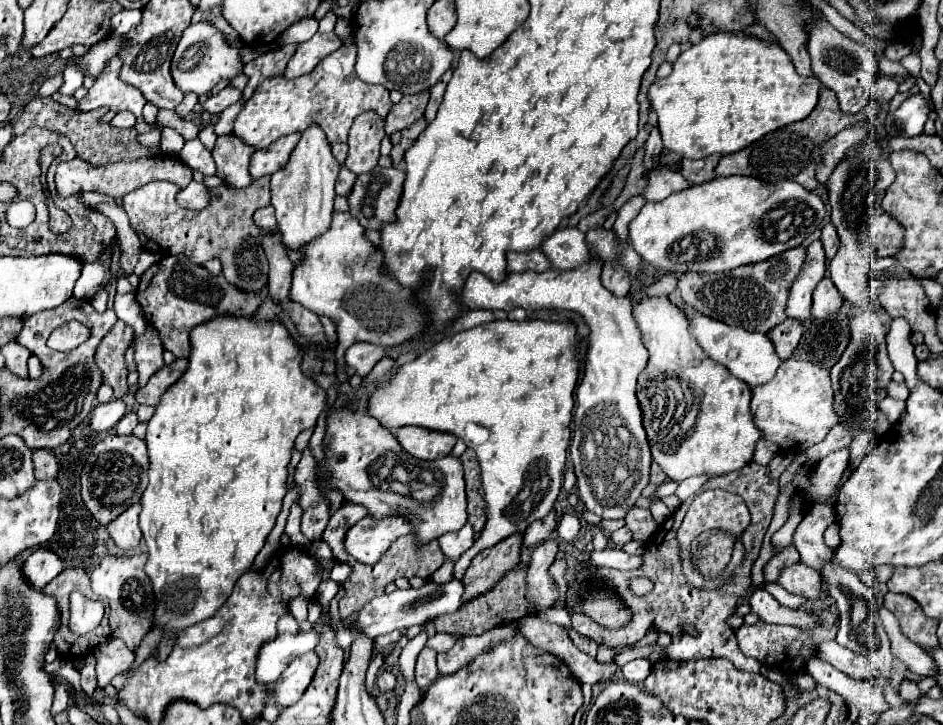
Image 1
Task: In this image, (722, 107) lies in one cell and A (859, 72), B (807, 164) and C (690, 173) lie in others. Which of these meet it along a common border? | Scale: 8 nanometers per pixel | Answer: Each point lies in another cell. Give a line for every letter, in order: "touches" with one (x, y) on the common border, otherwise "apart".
A: touches (818, 79)
B: touches (779, 127)
C: touches (702, 157)

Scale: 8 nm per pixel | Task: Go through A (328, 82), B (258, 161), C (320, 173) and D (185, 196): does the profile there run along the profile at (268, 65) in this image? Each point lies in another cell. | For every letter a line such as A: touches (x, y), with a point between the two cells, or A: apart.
A: touches (260, 84)
B: apart
C: apart
D: apart

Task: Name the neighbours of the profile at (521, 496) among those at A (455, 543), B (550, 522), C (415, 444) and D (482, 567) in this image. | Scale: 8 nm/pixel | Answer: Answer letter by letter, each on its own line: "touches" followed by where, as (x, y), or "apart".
A: touches (467, 549)
B: touches (538, 519)
C: touches (428, 429)
D: touches (485, 549)

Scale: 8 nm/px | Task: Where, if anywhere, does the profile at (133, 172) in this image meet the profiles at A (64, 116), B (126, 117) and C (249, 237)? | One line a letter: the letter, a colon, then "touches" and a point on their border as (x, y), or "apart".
A: touches (100, 165)
B: apart
C: touches (152, 181)

